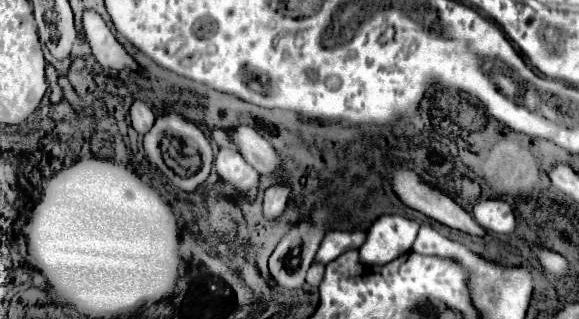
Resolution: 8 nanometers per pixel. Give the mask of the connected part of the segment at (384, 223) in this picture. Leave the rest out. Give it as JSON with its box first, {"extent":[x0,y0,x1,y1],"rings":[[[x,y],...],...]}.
{"extent":[360,215,418,265],"rings":[[[384,215],[366,231],[366,243],[360,247],[360,261],[366,265],[384,265],[402,253],[408,253],[418,233],[418,223],[400,215]]]}

